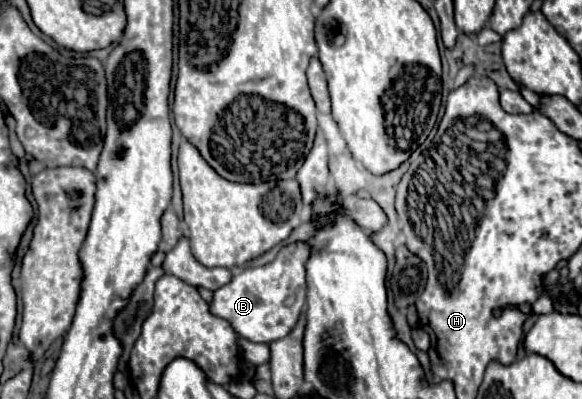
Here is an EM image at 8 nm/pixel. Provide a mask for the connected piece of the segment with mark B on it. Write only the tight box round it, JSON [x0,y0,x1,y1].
[209,242,313,342]

